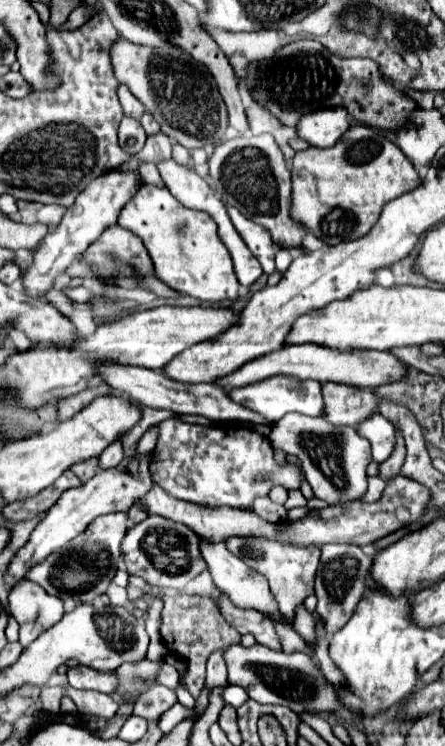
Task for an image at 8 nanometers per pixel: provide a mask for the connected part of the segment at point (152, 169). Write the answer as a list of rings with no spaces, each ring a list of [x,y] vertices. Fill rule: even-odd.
[[[142,163],[138,169],[139,175],[146,183],[150,185],[158,185],[158,187],[166,187],[166,183],[162,181],[157,166],[153,163]]]

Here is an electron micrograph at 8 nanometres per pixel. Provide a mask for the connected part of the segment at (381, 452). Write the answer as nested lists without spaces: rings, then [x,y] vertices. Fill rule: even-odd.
[[[376,411],[372,419],[364,419],[364,423],[358,423],[356,431],[360,431],[364,439],[368,439],[372,447],[372,459],[376,463],[382,463],[390,457],[396,439],[394,439],[394,425],[388,419],[384,419],[384,415]]]

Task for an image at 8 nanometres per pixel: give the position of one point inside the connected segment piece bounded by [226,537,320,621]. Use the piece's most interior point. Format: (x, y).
(290, 570)

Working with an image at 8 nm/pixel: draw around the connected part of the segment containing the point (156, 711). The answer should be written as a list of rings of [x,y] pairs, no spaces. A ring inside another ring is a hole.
[[[156,685],[138,699],[138,703],[134,707],[134,713],[146,717],[148,721],[156,721],[158,715],[164,713],[166,709],[170,709],[174,703],[176,703],[176,693],[170,687]]]

